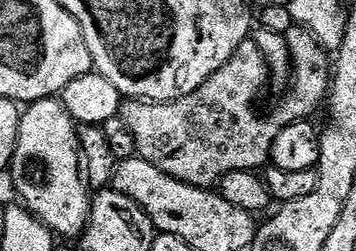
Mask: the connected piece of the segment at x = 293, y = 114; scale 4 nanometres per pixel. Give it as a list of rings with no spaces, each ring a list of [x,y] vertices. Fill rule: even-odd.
[[[293,26],[285,36],[289,52],[293,58],[293,74],[291,88],[286,90],[281,104],[270,115],[256,115],[253,112],[253,102],[261,95],[269,78],[269,67],[260,49],[257,48],[256,38],[250,37],[235,49],[235,53],[221,68],[211,76],[206,83],[199,85],[195,93],[187,93],[187,97],[179,97],[170,103],[149,103],[145,99],[125,99],[122,102],[119,116],[126,123],[131,136],[134,137],[134,149],[142,159],[151,161],[155,169],[163,169],[171,177],[183,181],[187,185],[212,188],[220,184],[221,179],[232,171],[257,171],[270,162],[269,154],[275,137],[287,125],[308,120],[317,110],[322,110],[331,86],[331,55],[323,45],[305,27]]]

